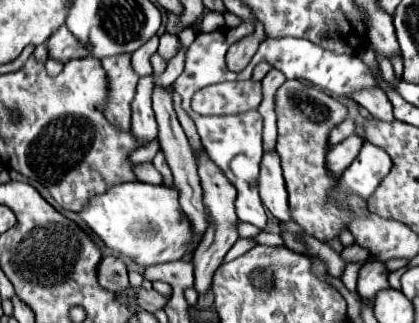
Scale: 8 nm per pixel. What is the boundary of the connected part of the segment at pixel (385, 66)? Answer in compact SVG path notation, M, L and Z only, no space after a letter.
M376 54L376 58L384 80L386 80L388 84L394 85L397 79L391 62L386 57L380 56L378 54Z

